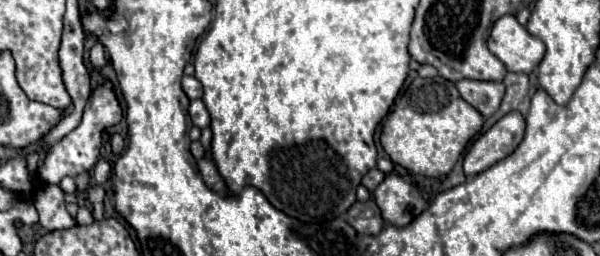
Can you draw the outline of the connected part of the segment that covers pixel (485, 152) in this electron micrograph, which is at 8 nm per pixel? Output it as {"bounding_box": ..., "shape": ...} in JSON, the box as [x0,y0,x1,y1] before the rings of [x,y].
{"bounding_box":[462,112,526,176],"shape":[[[510,112],[502,116],[484,136],[478,136],[478,140],[474,140],[474,144],[470,146],[462,164],[464,174],[476,176],[502,158],[510,156],[522,142],[524,128],[526,122],[520,112]]]}

